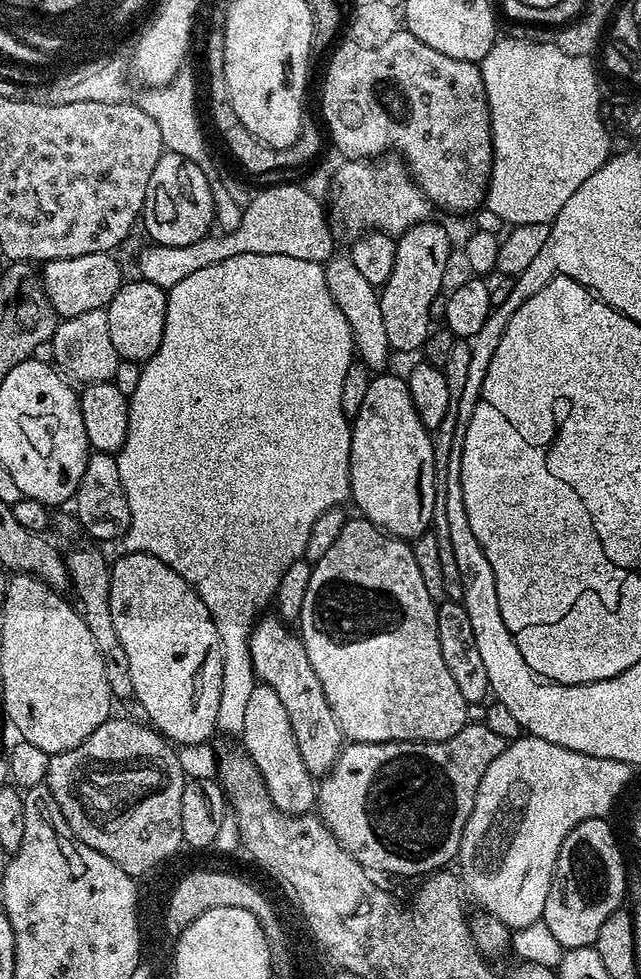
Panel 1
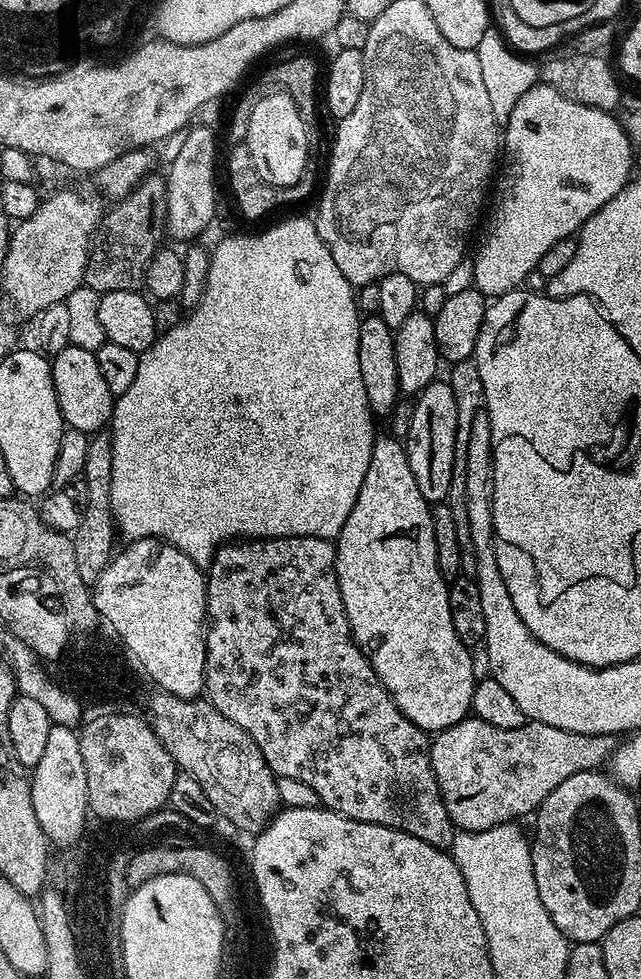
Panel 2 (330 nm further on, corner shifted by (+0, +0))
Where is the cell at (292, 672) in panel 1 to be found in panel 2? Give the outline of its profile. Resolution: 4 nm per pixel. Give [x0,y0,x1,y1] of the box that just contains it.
[204,536,457,850]

